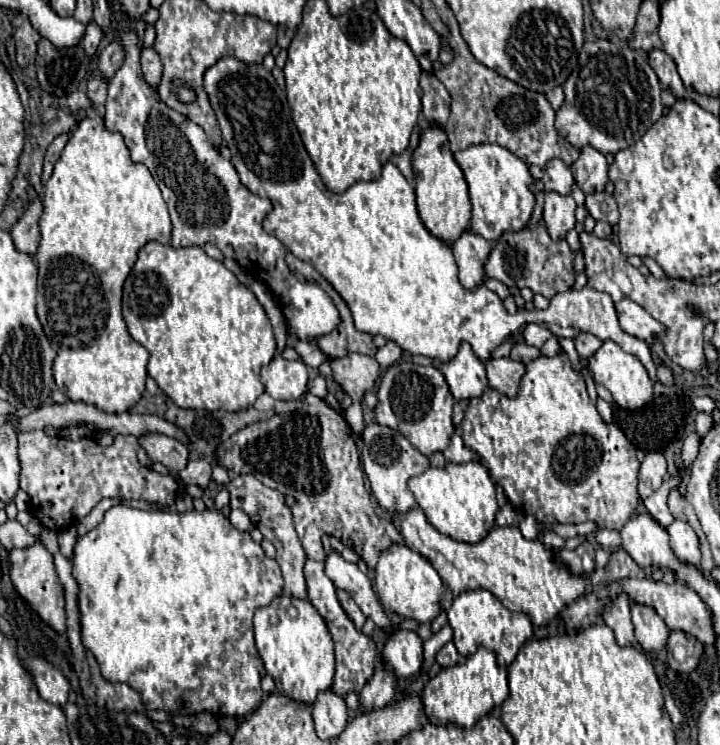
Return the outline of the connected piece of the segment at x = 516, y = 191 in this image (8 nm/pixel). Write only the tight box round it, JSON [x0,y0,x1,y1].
[454,143,536,241]

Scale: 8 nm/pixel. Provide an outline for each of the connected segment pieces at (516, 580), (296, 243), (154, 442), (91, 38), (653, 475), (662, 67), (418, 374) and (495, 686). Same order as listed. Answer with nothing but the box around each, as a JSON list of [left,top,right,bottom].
[[392,507,590,625],[204,57,532,363],[138,433,190,473],[82,21,102,57],[638,451,666,499],[648,49,686,99],[374,361,454,457],[422,647,508,729]]

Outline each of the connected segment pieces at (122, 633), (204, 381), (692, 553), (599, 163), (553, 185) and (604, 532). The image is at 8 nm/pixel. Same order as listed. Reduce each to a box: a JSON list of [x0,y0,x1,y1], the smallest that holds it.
[[74,505,282,717],[122,241,276,411],[666,521,702,567],[571,145,608,194],[542,159,574,195],[594,529,620,551]]

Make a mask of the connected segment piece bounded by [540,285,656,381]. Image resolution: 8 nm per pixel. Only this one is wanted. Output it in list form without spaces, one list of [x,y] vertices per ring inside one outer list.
[[[582,287],[580,290],[570,288],[564,293],[558,293],[552,301],[550,301],[550,307],[546,311],[540,311],[540,325],[548,327],[556,337],[568,337],[568,339],[574,339],[578,333],[592,333],[596,335],[598,339],[606,341],[614,341],[618,343],[624,351],[636,355],[648,369],[650,377],[656,381],[656,369],[654,369],[654,363],[650,359],[650,349],[644,341],[640,339],[634,339],[630,337],[628,333],[624,333],[618,325],[618,317],[616,317],[616,309],[614,309],[614,301],[610,295],[602,293],[602,291],[596,291],[592,287]]]

